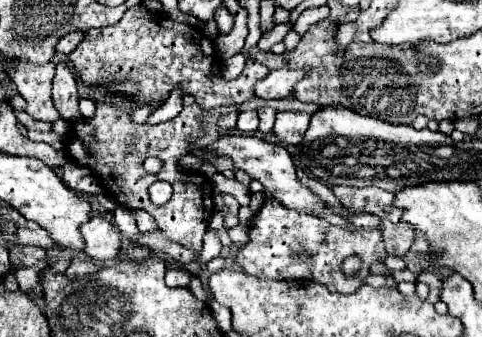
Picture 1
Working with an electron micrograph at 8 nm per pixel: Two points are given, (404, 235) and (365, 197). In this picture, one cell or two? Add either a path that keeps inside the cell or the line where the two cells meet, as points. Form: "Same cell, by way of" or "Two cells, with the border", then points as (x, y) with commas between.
Two cells, with the border (381, 219), (386, 218), (386, 220), (390, 220), (390, 222), (393, 223), (398, 223), (401, 219)

